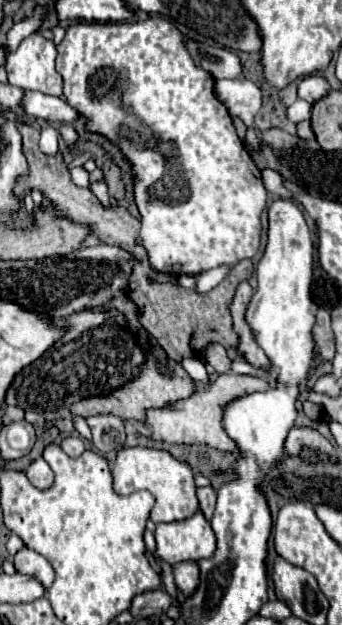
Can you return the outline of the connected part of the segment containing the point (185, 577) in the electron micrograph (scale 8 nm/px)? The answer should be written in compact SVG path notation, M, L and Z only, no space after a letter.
M180 562L174 566L174 578L178 590L188 598L198 590L200 584L200 568L198 562Z

